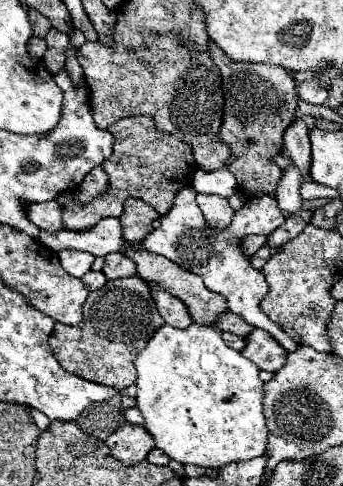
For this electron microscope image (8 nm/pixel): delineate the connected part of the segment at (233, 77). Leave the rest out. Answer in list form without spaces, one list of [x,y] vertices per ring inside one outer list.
[[[211,44],[211,58],[221,70],[225,112],[219,132],[219,140],[231,148],[233,162],[227,166],[237,178],[239,192],[247,194],[249,200],[261,198],[265,194],[275,196],[277,182],[283,170],[271,160],[283,150],[283,134],[297,118],[297,90],[291,74],[281,66],[269,64],[247,64],[233,62]]]

